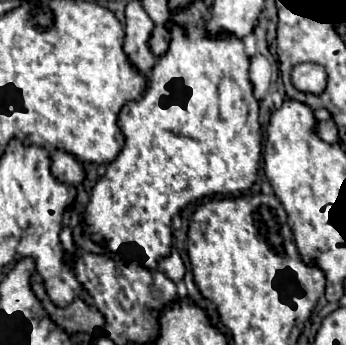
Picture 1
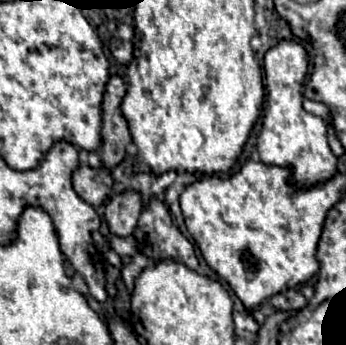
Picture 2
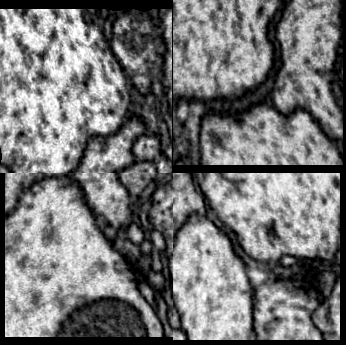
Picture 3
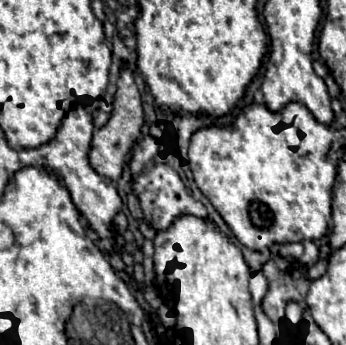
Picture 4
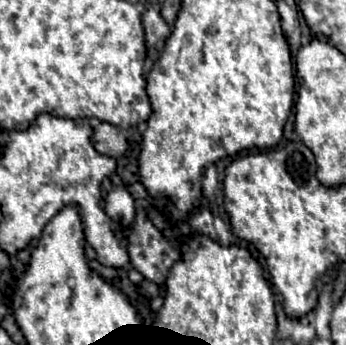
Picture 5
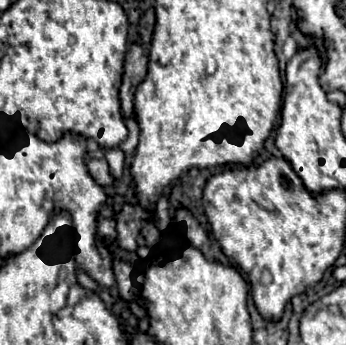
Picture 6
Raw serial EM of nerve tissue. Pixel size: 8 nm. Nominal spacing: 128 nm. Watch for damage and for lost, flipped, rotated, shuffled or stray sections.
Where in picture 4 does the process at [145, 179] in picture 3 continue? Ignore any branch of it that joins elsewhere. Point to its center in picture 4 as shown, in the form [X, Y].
[108, 154]

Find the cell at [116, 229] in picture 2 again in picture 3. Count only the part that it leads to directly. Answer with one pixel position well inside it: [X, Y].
[165, 169]

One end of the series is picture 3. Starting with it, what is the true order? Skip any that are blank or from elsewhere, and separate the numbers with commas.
3, 4, 2, 6, 5, 1

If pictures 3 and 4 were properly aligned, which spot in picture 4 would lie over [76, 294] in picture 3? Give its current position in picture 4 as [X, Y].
[67, 279]

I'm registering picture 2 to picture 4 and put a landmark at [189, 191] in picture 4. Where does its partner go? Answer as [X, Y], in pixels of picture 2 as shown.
[180, 225]

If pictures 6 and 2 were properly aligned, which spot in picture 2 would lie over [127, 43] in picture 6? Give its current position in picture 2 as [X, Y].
[105, 59]

